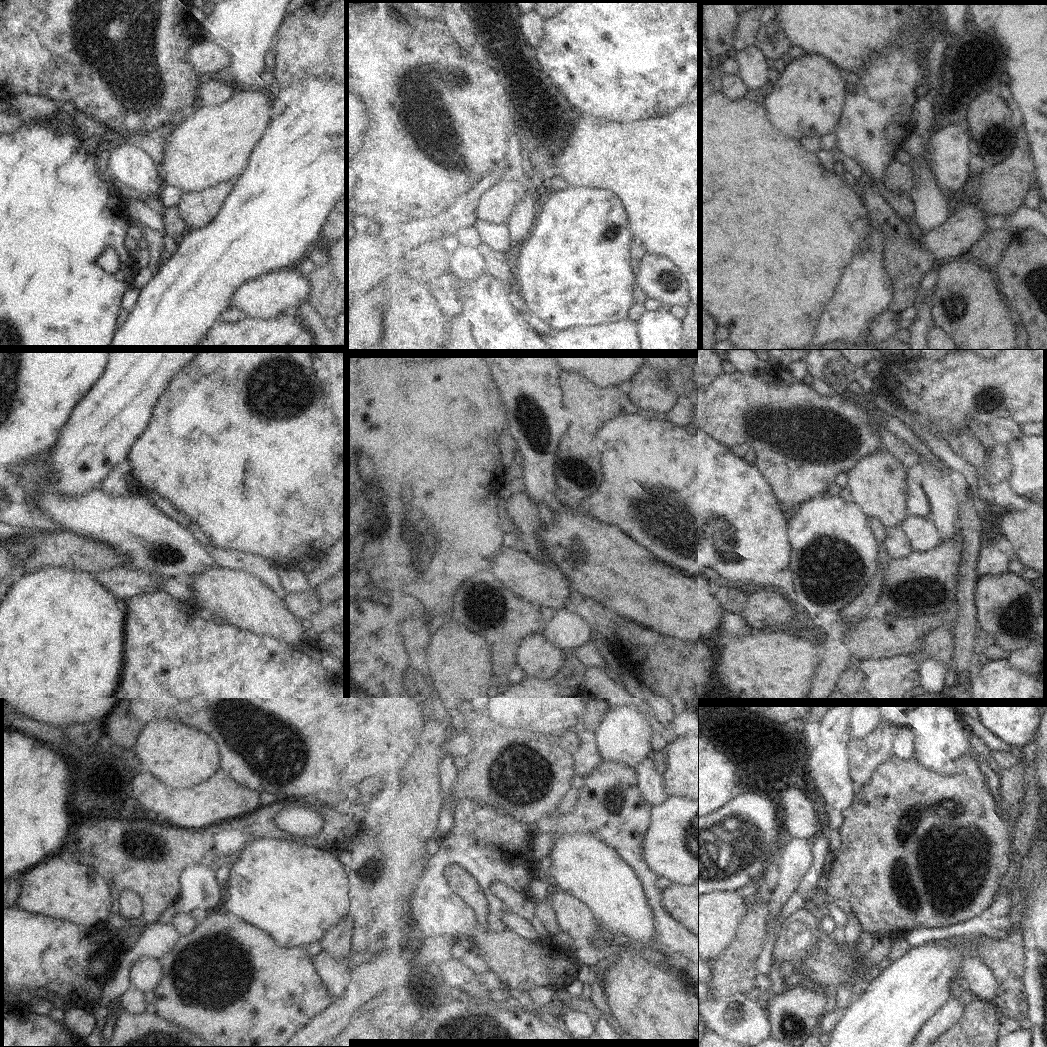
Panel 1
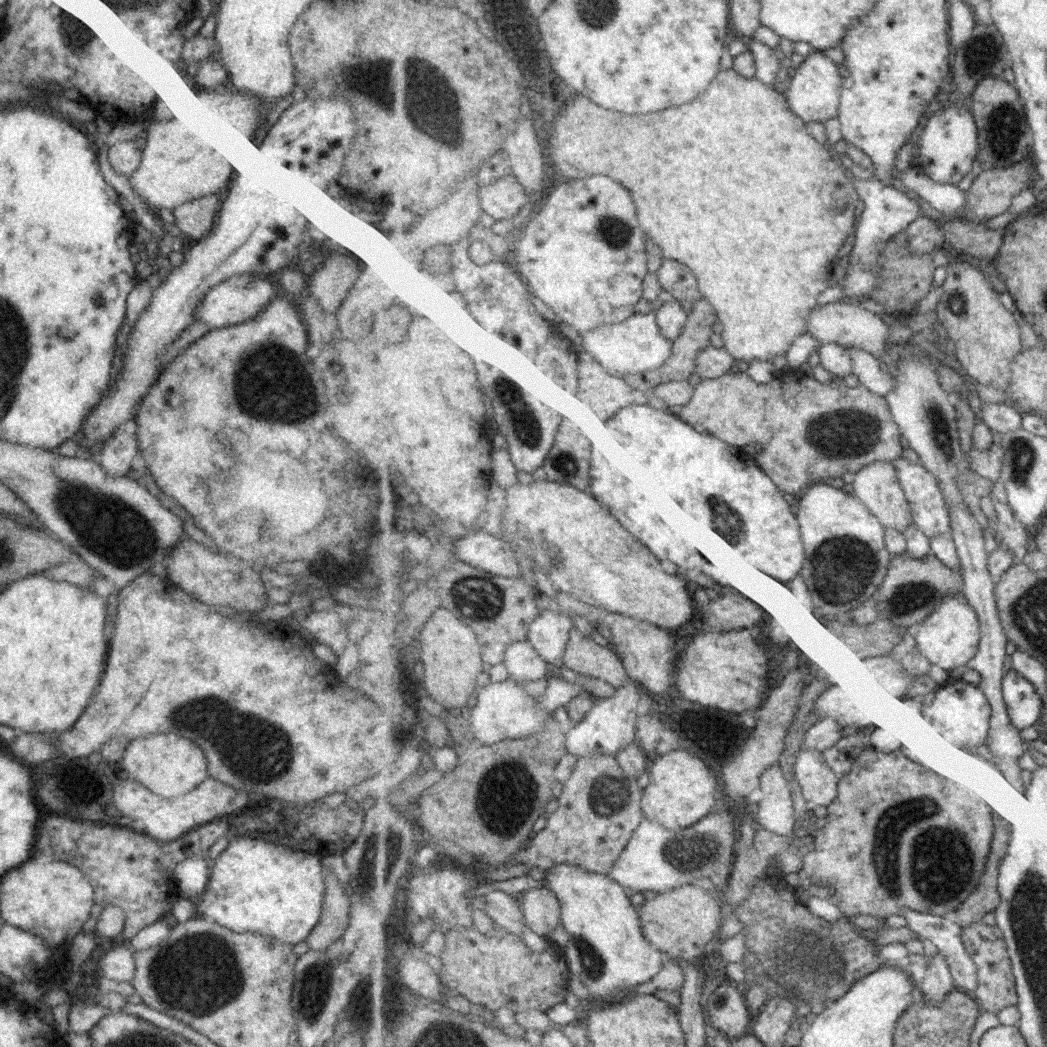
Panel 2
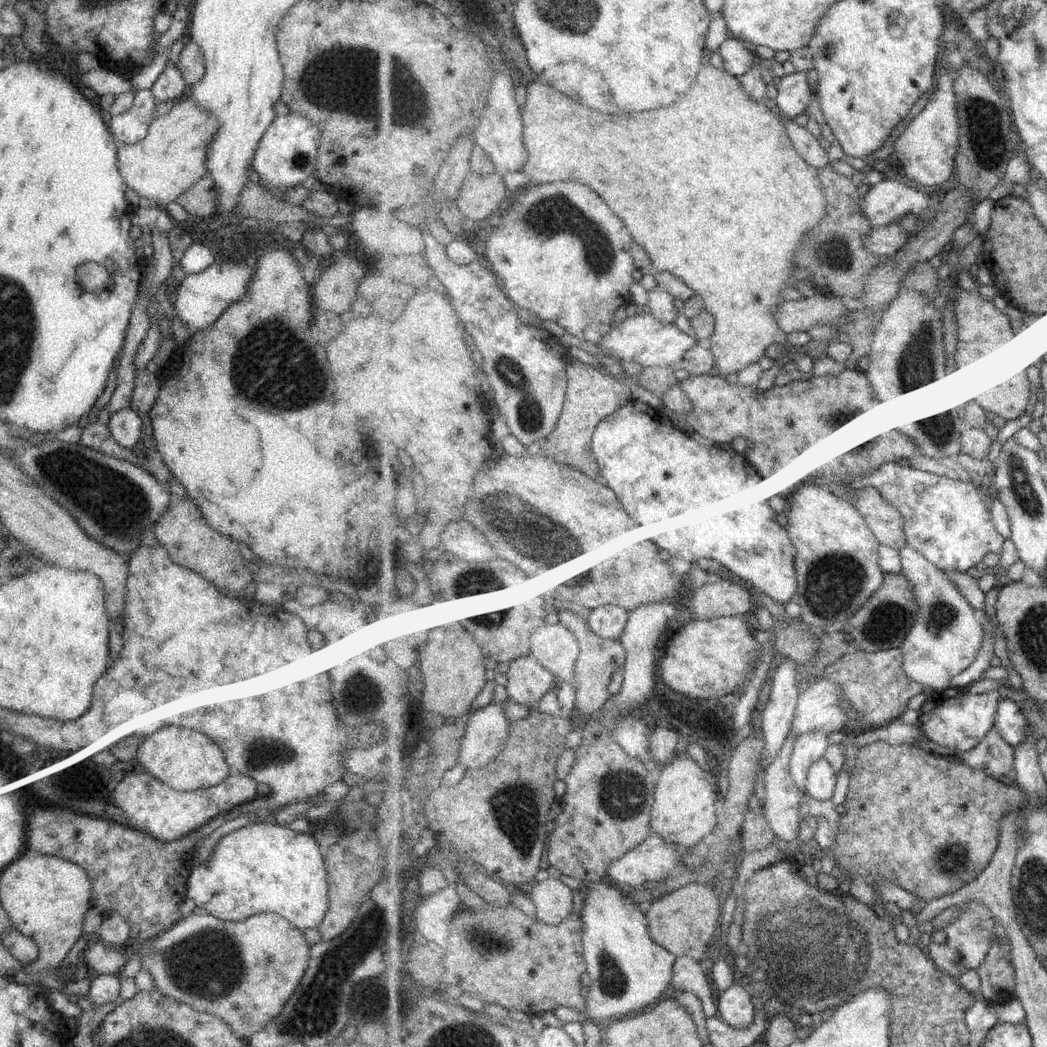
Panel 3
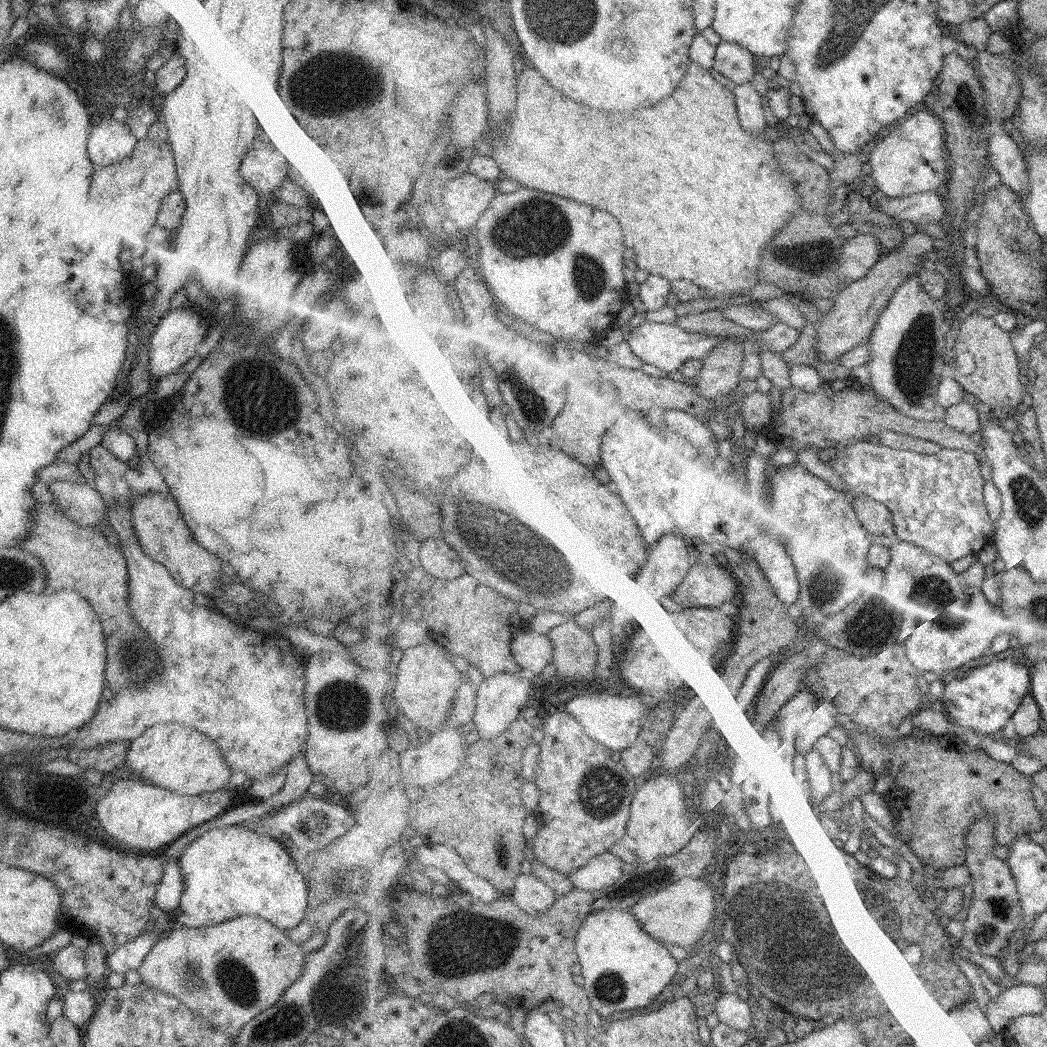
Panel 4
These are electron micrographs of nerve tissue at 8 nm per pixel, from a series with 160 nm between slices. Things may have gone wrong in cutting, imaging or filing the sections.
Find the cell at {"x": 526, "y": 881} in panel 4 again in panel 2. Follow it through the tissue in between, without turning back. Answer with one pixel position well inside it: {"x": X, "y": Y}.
{"x": 541, "y": 906}

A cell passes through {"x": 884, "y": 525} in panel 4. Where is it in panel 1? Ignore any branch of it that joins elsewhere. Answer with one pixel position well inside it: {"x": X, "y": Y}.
{"x": 879, "y": 483}

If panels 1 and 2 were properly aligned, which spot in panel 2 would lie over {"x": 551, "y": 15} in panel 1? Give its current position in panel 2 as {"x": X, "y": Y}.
{"x": 568, "y": 6}

